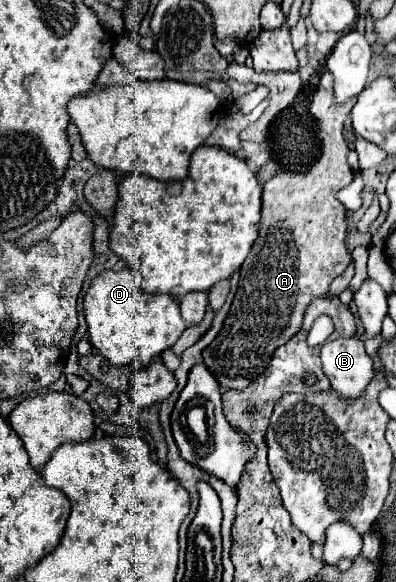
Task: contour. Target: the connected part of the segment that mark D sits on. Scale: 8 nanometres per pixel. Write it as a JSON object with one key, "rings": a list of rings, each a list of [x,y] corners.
{"rings":[[[132,267],[100,273],[84,297],[84,315],[90,343],[115,366],[134,362],[140,363],[140,368],[150,365],[162,351],[170,349],[186,329],[176,297],[144,293],[142,275]]]}

